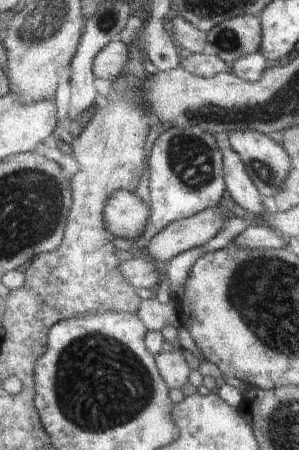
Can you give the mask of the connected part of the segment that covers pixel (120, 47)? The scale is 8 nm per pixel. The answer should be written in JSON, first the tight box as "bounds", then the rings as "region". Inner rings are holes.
{"bounds":[92,38,128,82],"region":[[[119,38],[112,40],[96,55],[92,64],[94,78],[115,82],[122,73],[128,57],[128,46]]]}

